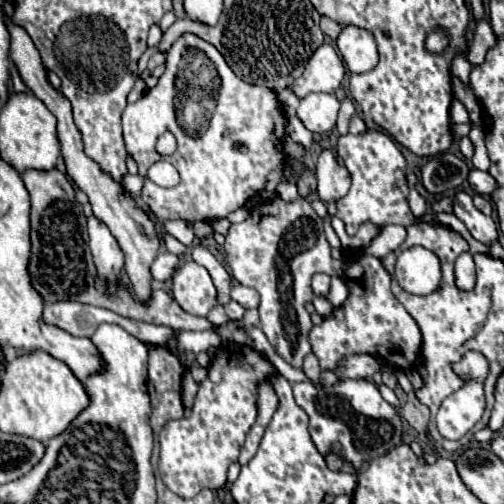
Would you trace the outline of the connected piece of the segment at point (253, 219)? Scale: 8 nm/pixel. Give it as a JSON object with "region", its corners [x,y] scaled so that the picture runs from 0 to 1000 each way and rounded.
{"region":[[[554,389],[530,397],[478,444],[458,444],[446,468],[446,500],[458,544],[482,563],[514,579],[514,631],[530,675],[550,702],[585,730],[597,730],[601,710],[617,698],[613,659],[621,651],[605,603],[621,595],[621,544],[685,548],[681,520],[657,508],[641,437],[625,425],[605,393],[565,401]]]}

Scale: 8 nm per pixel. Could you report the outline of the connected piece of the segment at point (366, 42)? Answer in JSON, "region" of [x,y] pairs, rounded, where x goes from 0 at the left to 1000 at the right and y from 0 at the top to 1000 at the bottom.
{"region":[[[688,52],[688,60],[677,60],[669,75],[669,95],[685,119],[685,131],[700,147],[720,147],[748,131],[748,91],[728,60]]]}

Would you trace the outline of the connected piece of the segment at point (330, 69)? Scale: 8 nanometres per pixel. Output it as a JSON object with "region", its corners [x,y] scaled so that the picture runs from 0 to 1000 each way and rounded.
{"region":[[[641,87],[633,99],[617,111],[617,123],[605,131],[605,143],[597,155],[581,163],[581,187],[589,194],[605,194],[617,183],[665,183],[677,171],[677,159],[685,151],[681,123],[661,91]]]}

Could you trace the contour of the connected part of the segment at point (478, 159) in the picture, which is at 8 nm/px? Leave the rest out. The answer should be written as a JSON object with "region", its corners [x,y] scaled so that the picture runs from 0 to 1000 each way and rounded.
{"region":[[[935,274],[935,282],[942,286],[942,310],[935,313],[938,329],[942,329],[946,337],[966,341],[966,337],[970,337],[970,329],[974,329],[974,321],[970,321],[970,310],[966,310],[966,294],[958,290],[958,286],[962,286],[962,282],[958,282],[958,274]]]}

